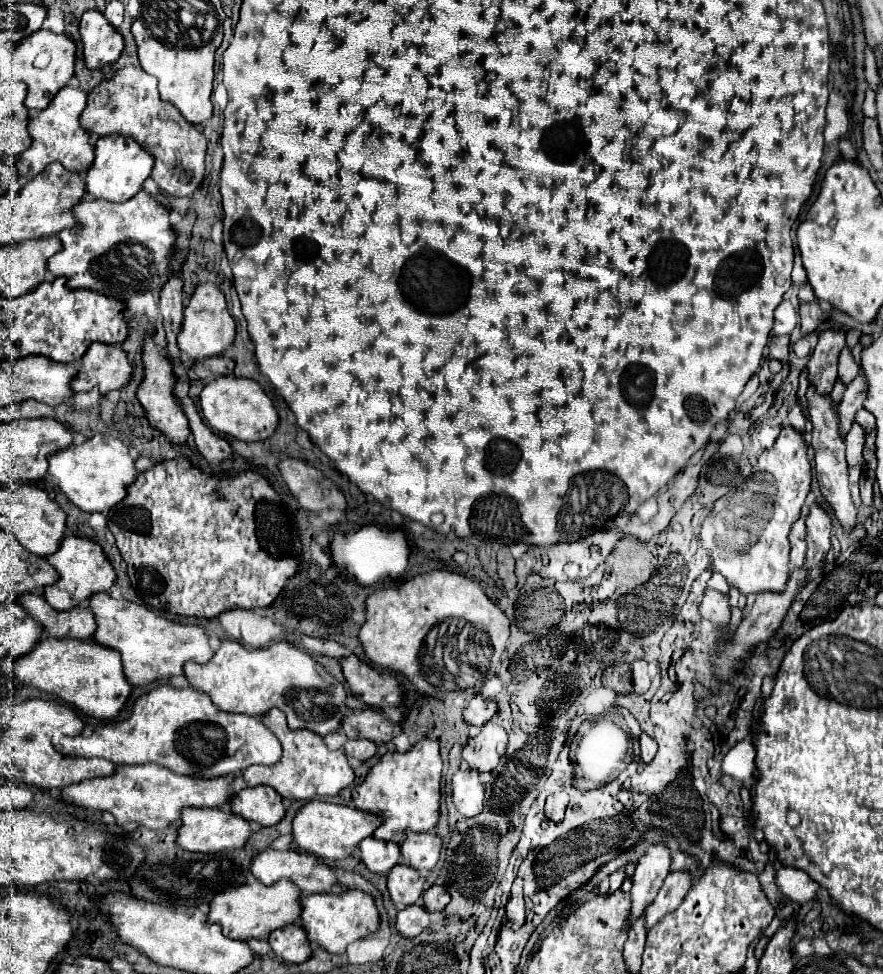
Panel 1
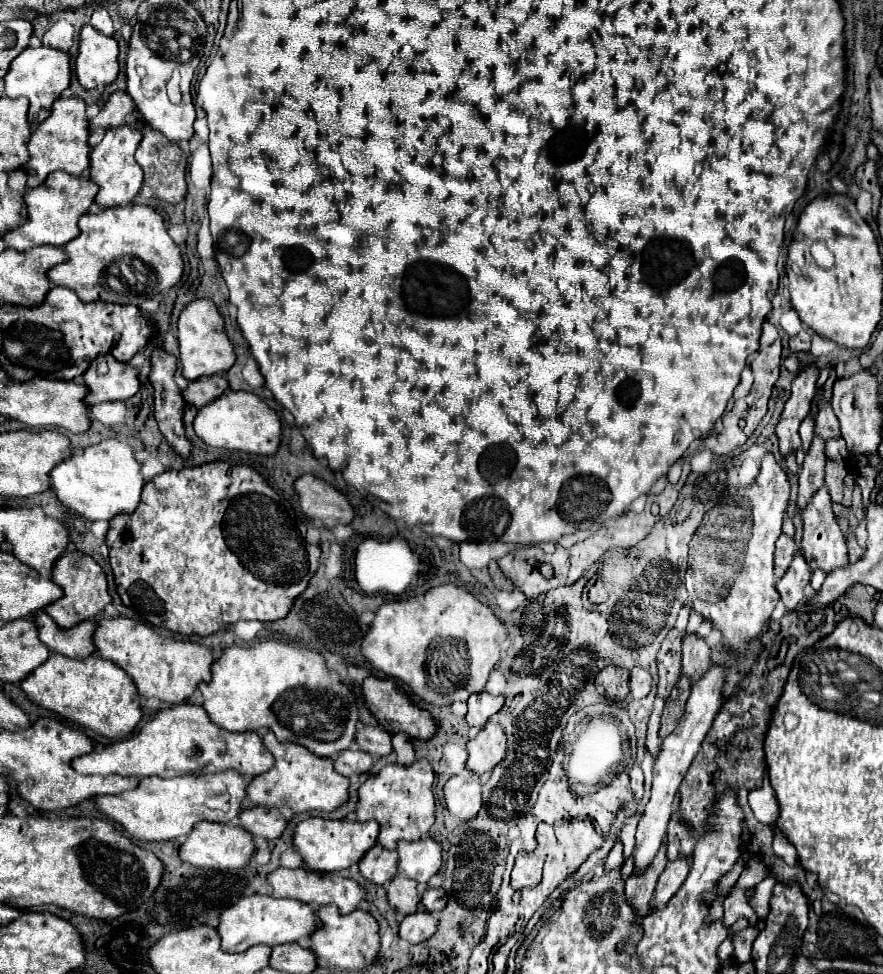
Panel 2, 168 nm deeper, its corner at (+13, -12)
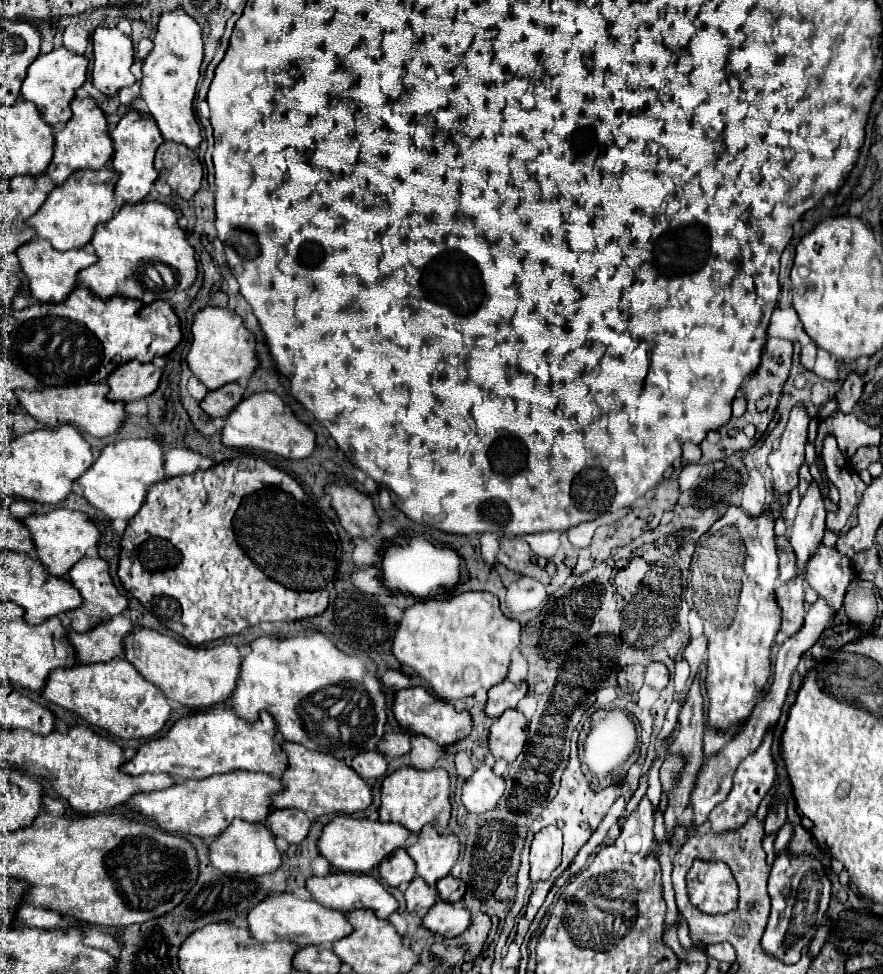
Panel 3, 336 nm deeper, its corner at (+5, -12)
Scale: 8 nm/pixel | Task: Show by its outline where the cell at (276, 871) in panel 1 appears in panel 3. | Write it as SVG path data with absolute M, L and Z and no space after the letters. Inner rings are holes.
M331 874L327 878L313 876L313 878L307 880L305 888L313 896L313 900L317 900L319 904L323 904L327 908L333 908L333 910L341 910L341 912L371 908L371 910L375 910L375 914L379 918L389 920L389 916L393 912L397 912L397 908L399 908L395 896L391 892L387 892L387 888L379 880L375 880L373 876L367 876L367 874Z

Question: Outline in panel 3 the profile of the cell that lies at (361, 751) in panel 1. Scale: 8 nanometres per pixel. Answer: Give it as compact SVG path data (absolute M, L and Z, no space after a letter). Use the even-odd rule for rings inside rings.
M361 752L359 756L353 758L351 766L365 780L381 778L387 772L387 760L385 760L385 756L381 752Z

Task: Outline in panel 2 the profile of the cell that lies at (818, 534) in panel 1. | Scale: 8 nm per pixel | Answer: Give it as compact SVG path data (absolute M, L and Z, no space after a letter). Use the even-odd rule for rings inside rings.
M795 552L795 558L793 558L789 570L777 582L777 590L779 590L781 600L785 602L787 610L793 610L803 602L809 580L811 580L809 564L805 564L805 556L801 556L801 552Z

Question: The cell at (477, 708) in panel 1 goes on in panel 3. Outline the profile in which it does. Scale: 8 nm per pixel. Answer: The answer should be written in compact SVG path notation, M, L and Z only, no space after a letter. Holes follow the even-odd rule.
M503 680L501 684L493 686L489 690L489 700L485 706L485 712L489 718L499 718L505 710L515 708L517 702L527 694L527 682L513 684L509 680Z

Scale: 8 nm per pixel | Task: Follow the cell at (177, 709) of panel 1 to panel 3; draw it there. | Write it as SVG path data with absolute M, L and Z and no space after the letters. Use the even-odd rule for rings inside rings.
M215 706L209 710L193 712L177 720L169 732L139 748L139 752L123 766L129 774L169 774L175 782L187 778L207 778L213 774L227 774L235 770L265 772L281 778L287 768L287 756L277 742L277 724L269 712L261 712L257 722L247 722L235 716L231 708Z

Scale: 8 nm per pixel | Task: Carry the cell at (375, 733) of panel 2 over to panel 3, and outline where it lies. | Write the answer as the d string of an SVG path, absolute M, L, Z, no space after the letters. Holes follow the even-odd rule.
M387 732L383 736L383 740L379 742L377 750L381 754L385 754L387 758L397 758L397 756L409 754L409 750L411 750L411 736L403 734L403 732Z

